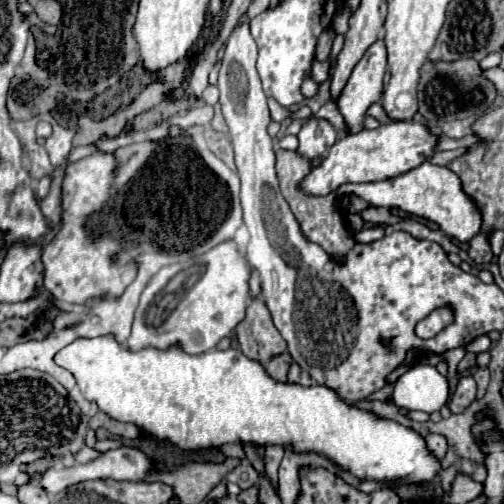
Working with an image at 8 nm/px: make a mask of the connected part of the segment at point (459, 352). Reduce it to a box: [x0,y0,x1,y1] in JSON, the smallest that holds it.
[444,348,466,376]

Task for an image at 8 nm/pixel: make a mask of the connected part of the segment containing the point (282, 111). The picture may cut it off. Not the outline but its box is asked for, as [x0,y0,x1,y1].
[268,98,290,122]

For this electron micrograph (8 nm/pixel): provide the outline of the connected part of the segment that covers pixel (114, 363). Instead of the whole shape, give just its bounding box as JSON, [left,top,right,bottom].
[54,334,442,488]

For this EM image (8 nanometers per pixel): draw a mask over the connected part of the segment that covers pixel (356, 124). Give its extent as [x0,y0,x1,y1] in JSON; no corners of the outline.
[338,40,386,132]

